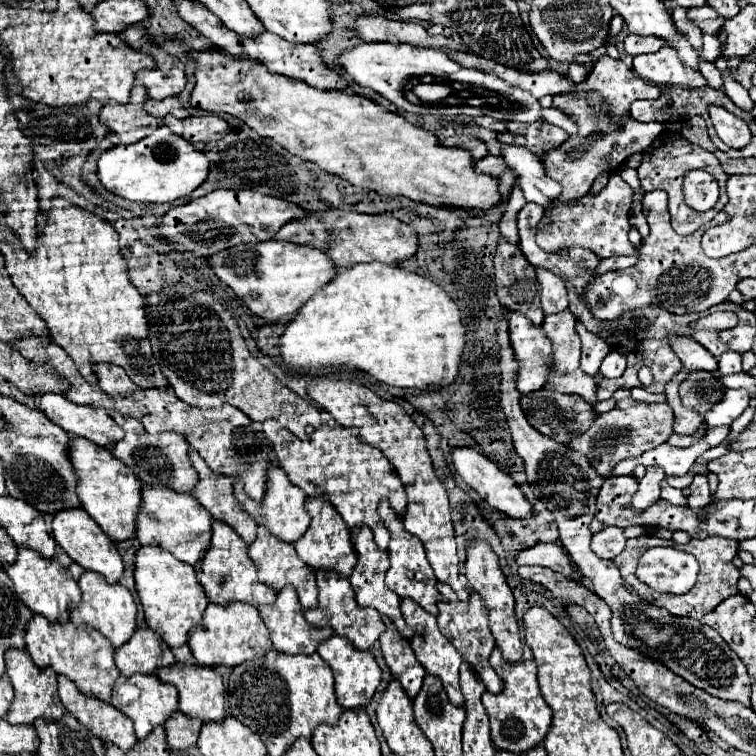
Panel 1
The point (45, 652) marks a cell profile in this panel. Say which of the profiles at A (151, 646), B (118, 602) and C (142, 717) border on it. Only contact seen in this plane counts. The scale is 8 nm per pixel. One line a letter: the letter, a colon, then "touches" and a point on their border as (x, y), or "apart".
A: touches (115, 663)
B: touches (95, 630)
C: touches (112, 688)

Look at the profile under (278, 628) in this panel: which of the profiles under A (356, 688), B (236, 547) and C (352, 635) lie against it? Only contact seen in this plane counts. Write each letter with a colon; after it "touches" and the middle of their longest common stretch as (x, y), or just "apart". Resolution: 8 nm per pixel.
A: touches (325, 641)
B: touches (270, 604)
C: touches (316, 626)

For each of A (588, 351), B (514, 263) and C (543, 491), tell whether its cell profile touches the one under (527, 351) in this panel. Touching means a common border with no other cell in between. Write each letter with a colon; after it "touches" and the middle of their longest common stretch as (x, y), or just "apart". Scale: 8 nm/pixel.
A: apart
B: touches (524, 316)
C: touches (513, 356)

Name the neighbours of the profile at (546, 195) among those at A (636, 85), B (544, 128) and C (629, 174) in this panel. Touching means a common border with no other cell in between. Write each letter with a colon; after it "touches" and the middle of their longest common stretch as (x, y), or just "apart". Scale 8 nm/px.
A: touches (553, 180)
B: touches (531, 151)
C: apart

